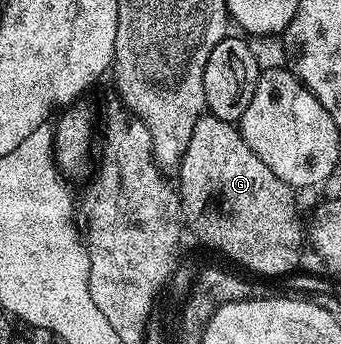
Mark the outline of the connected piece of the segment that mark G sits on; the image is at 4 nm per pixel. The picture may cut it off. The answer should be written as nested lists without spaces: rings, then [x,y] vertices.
[[[208,112],[202,114],[200,120],[195,124],[195,132],[191,132],[191,144],[187,144],[187,152],[183,152],[181,157],[181,165],[179,167],[181,173],[181,182],[179,181],[179,193],[181,195],[181,212],[183,215],[184,225],[198,238],[201,242],[206,242],[213,250],[218,250],[221,254],[226,254],[233,264],[240,262],[248,263],[248,266],[254,266],[257,270],[274,271],[278,276],[291,275],[298,269],[297,266],[301,262],[301,238],[303,242],[303,222],[301,226],[301,218],[297,215],[297,198],[294,187],[289,186],[283,180],[279,180],[275,176],[275,172],[271,172],[271,168],[267,168],[267,164],[263,164],[263,160],[259,160],[259,156],[255,156],[255,152],[251,152],[251,148],[247,148],[247,140],[243,140],[240,129],[234,123],[227,120],[219,120],[214,114]]]

